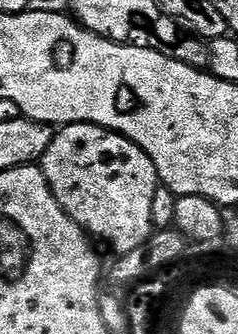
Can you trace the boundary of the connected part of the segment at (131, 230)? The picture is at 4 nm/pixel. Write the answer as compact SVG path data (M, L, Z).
M66 124L54 135L51 146L47 146L39 167L59 206L63 206L68 216L94 241L102 240L113 254L135 250L135 246L143 246L143 242L153 235L151 206L155 202L155 190L159 187L157 171L151 158L147 158L143 149L126 136L97 124Z

